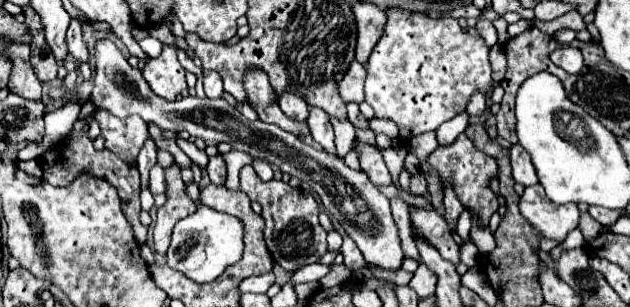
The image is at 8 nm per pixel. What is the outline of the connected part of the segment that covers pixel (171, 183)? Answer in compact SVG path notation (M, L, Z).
M179 167L165 169L165 195L167 201L163 207L157 209L157 221L155 221L155 251L159 255L165 255L169 249L169 239L173 233L173 227L183 217L195 213L195 201L185 193L185 183L181 179Z

